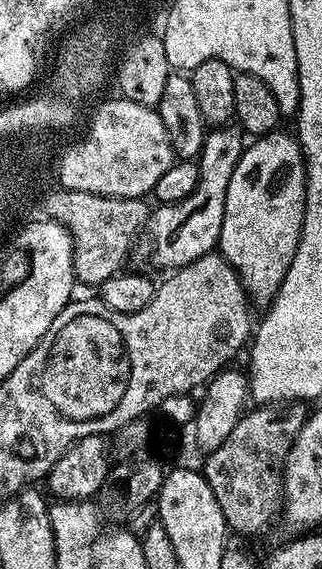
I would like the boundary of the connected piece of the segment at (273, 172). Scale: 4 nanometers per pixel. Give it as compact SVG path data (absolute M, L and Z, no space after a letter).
M284 130L256 137L239 158L235 174L231 174L231 186L227 186L223 230L219 241L221 255L237 271L241 284L249 296L250 305L254 309L268 309L279 294L279 286L283 286L283 278L299 246L304 217L305 156L301 153L301 143L297 141L296 135L289 133L288 136Z

